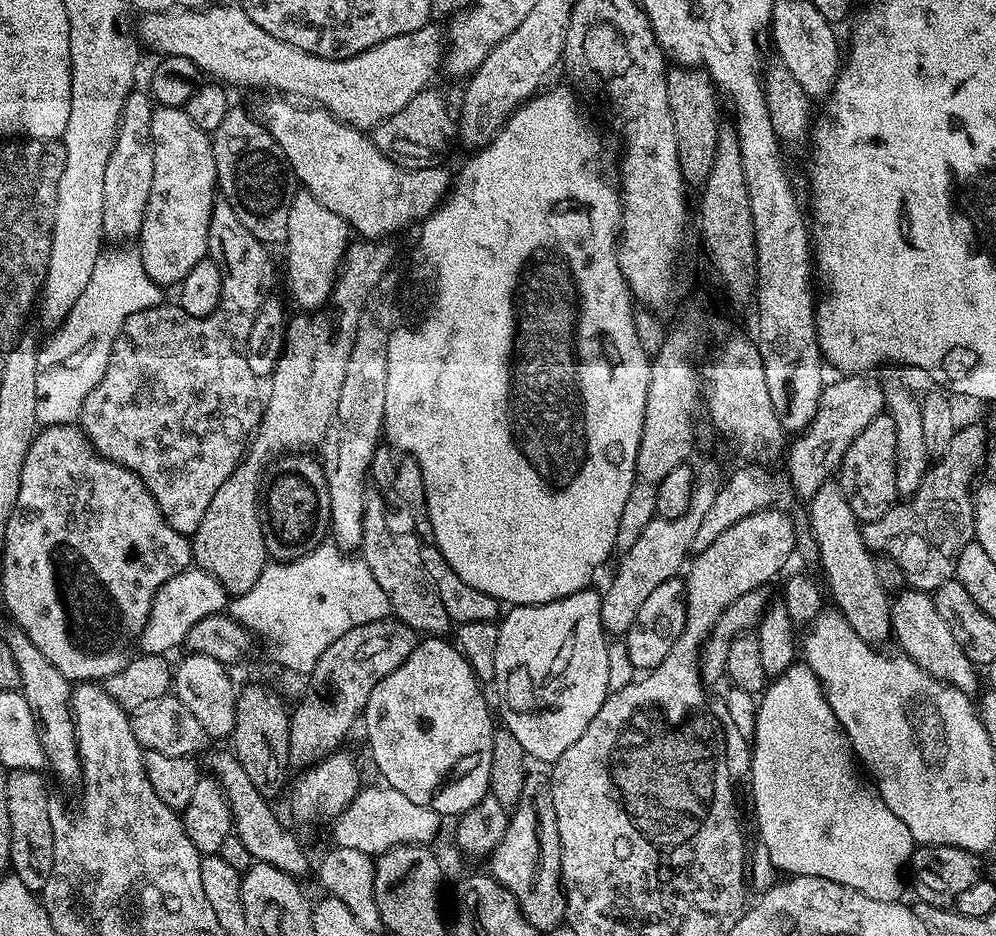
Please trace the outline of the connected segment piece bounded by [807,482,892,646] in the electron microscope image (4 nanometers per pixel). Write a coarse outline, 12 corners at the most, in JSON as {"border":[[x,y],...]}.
{"border":[[839,483],[807,508],[835,611],[867,644],[892,636],[890,596]]}

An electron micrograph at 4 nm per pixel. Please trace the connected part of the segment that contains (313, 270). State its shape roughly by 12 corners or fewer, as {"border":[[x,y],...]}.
{"border":[[306,190],[292,197],[288,288],[329,303],[348,223]]}

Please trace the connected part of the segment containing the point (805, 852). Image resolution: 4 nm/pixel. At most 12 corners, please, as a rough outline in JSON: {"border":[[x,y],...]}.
{"border":[[818,678],[765,687],[759,843],[793,876],[897,902],[910,830],[856,773]]}

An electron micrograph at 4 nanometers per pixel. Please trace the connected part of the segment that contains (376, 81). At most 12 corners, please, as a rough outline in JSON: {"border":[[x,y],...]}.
{"border":[[239,3],[145,12],[138,36],[227,85],[371,130],[425,91],[430,22],[327,60]]}

